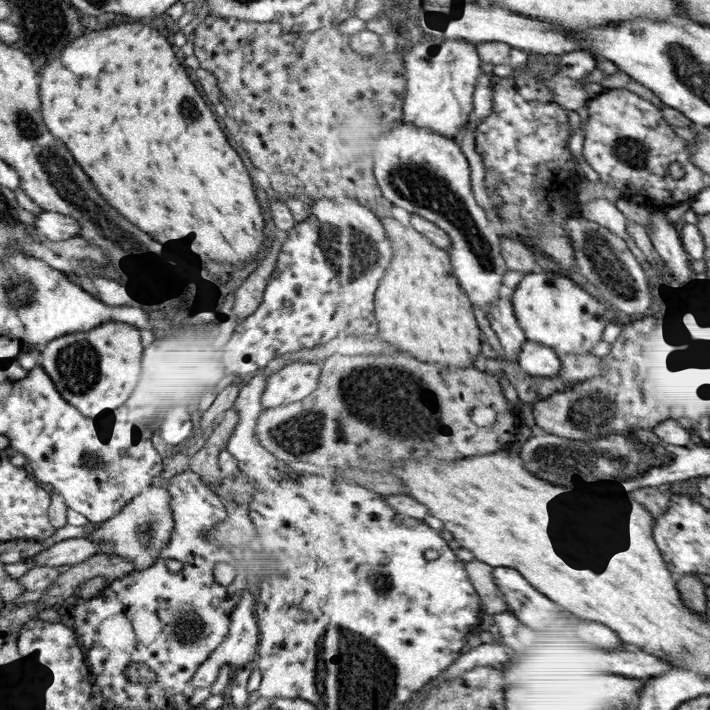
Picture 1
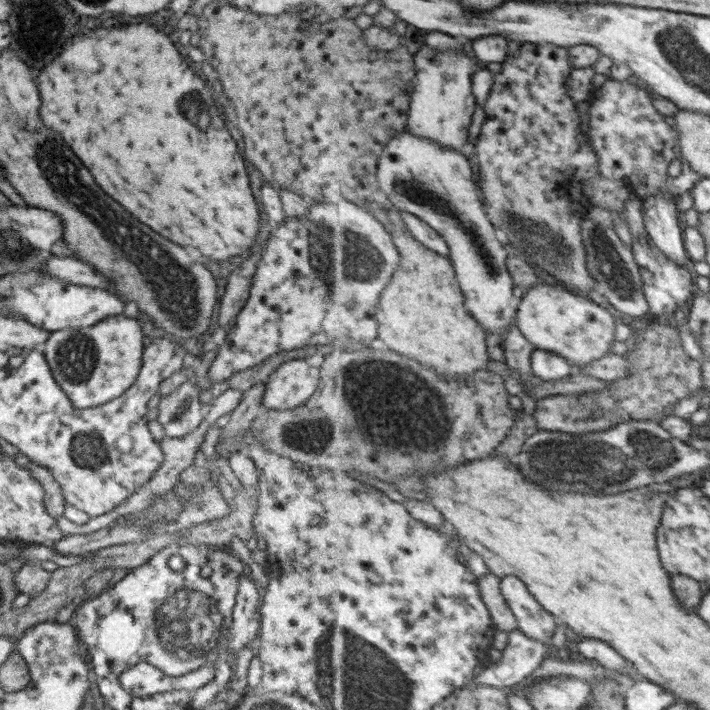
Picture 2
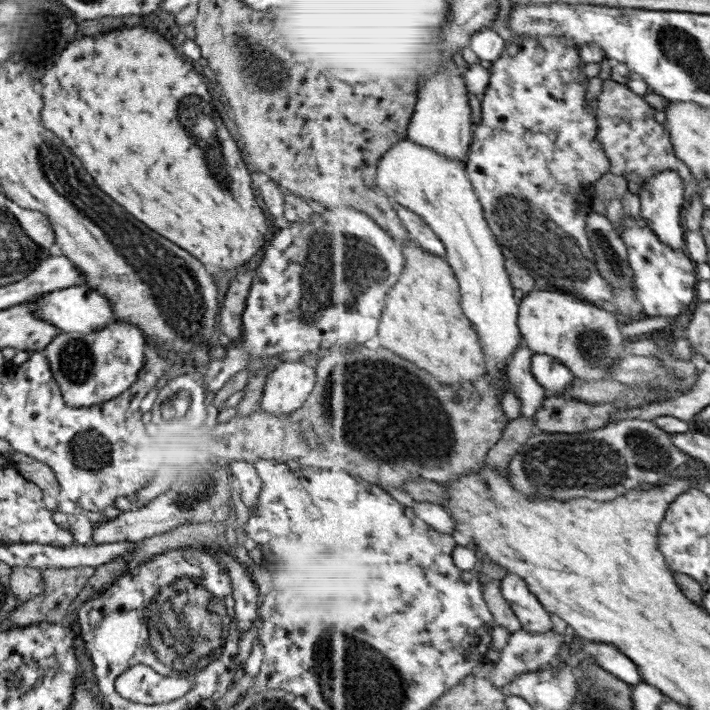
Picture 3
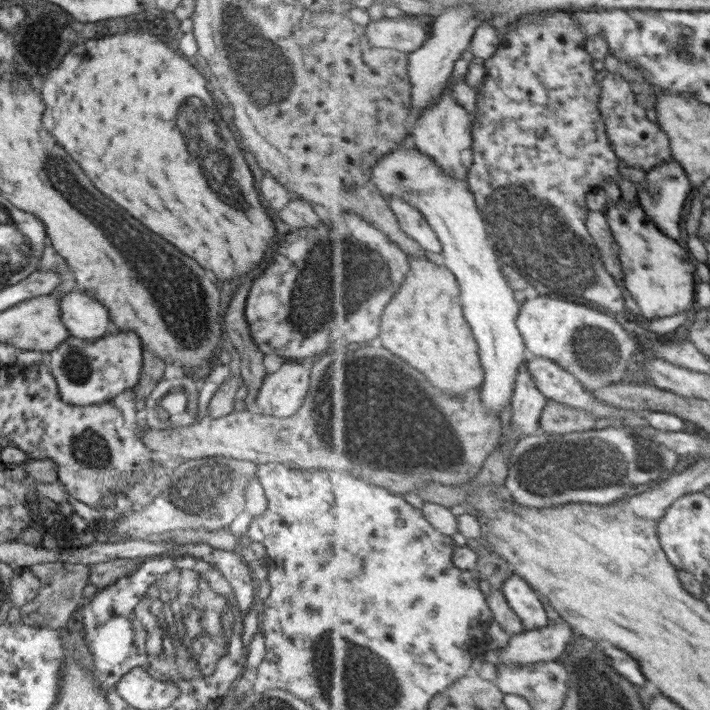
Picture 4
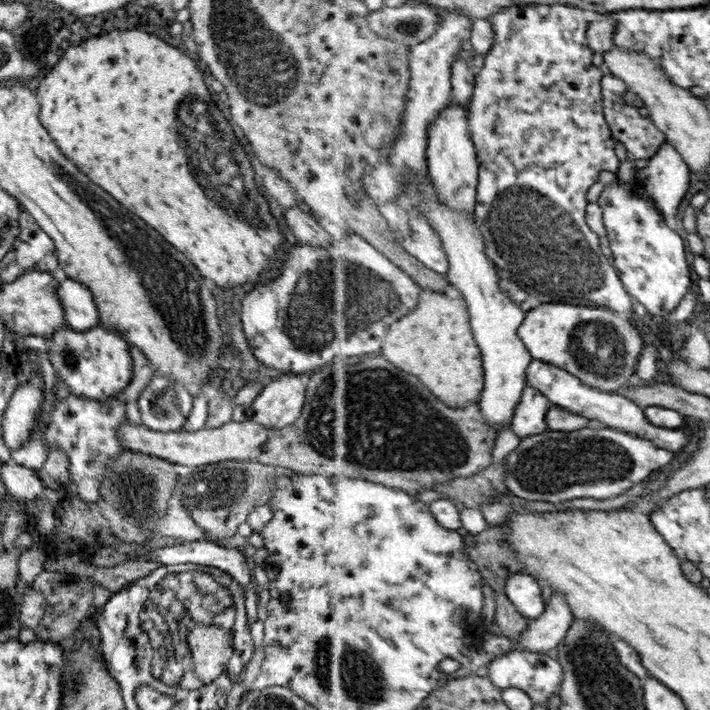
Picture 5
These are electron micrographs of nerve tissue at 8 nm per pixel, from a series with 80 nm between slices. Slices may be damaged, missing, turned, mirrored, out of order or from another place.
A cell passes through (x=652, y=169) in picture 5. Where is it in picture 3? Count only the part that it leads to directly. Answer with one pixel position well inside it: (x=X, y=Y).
(x=662, y=200)

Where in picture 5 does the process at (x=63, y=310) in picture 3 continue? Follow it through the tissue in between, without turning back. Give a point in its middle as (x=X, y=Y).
(x=80, y=312)

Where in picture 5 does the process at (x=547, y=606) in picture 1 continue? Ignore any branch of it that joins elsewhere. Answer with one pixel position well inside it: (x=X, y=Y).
(x=525, y=591)

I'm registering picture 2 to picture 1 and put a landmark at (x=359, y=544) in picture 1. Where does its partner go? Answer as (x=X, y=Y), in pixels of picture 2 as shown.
(x=369, y=548)

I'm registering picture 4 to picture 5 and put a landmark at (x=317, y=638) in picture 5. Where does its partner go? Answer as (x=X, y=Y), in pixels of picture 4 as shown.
(x=319, y=643)

